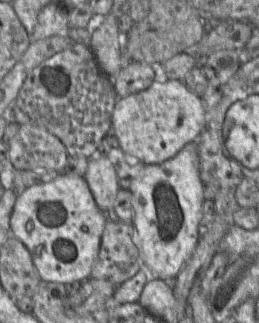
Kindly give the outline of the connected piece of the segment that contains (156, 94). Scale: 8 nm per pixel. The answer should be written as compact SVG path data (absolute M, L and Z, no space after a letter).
M154 81L144 91L118 98L112 113L112 127L125 154L144 164L159 164L198 138L206 128L206 112L202 97L191 92L184 81Z

